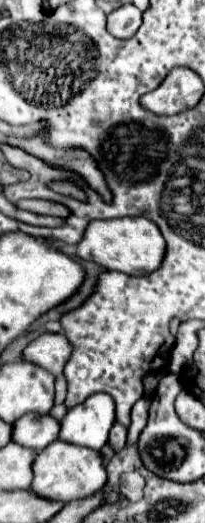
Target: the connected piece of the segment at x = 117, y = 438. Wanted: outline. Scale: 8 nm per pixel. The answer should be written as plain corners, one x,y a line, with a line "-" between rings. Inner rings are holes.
115,422
113,428
111,428
111,434
109,434
109,444
111,444
115,450
121,450
121,448
127,444
127,428

